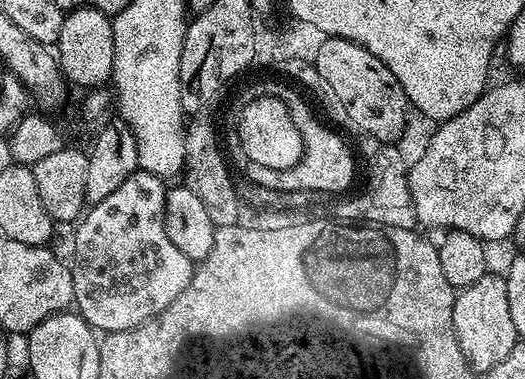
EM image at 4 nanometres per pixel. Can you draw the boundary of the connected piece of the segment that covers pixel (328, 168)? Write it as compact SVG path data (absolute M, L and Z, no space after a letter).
M259 80L256 84L251 84L243 92L244 101L254 100L257 96L276 96L297 118L300 129L315 128L315 140L304 139L303 153L301 158L292 168L285 170L273 170L269 166L261 166L250 162L244 163L243 172L248 177L250 183L257 186L269 186L269 190L305 190L306 192L343 192L355 180L355 160L351 157L351 152L347 149L347 144L331 128L319 124L313 109L307 105L307 100L299 92L294 92L287 84L282 84L279 80Z

